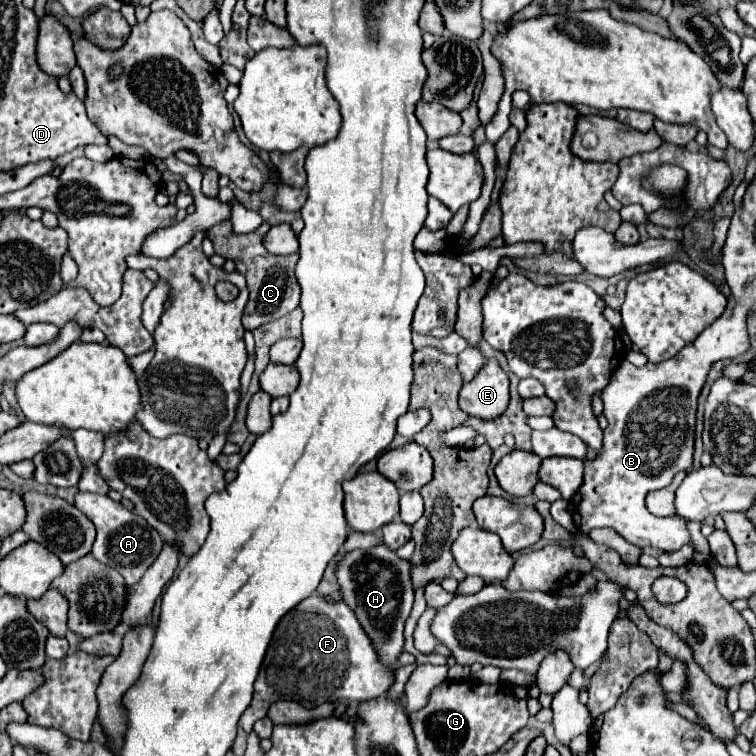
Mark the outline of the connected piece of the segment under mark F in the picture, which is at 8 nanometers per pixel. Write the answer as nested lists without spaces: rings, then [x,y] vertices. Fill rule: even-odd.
[[[314,593],[298,603],[278,623],[264,657],[264,665],[260,667],[260,675],[254,683],[254,699],[240,717],[240,725],[244,733],[250,735],[252,725],[262,719],[268,713],[270,703],[278,699],[298,701],[306,709],[314,709],[320,703],[334,701],[338,697],[360,703],[370,701],[384,695],[394,685],[394,675],[394,667],[380,665],[376,659],[376,649],[372,649],[372,641],[368,641],[368,635],[360,629],[356,613],[352,613],[344,601],[330,603]]]

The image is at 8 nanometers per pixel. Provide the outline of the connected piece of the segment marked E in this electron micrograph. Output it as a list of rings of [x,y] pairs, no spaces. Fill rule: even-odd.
[[[488,359],[480,373],[460,389],[460,409],[472,417],[494,419],[506,411],[508,401],[508,375],[496,359]]]

